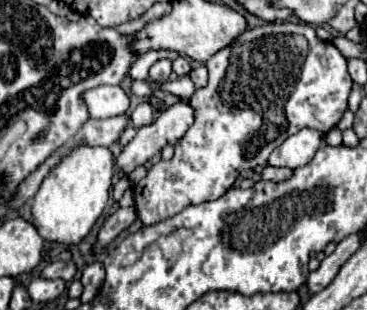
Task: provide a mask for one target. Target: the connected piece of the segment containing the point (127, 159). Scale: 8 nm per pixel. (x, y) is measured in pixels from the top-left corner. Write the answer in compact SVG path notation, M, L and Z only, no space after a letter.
M178 101L174 107L162 109L160 117L156 117L152 125L138 129L136 137L126 147L122 147L120 155L116 157L116 165L122 173L130 175L138 165L144 165L150 157L162 151L166 143L176 145L192 121L194 111L190 103Z

